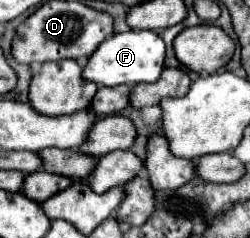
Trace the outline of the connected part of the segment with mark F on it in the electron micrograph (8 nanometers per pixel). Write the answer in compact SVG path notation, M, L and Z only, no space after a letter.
M131 29L127 33L115 33L105 39L97 51L89 57L89 63L83 69L83 77L87 81L97 83L99 87L115 87L115 85L135 85L135 83L153 83L159 79L165 63L165 43L161 35L155 31L137 31Z

